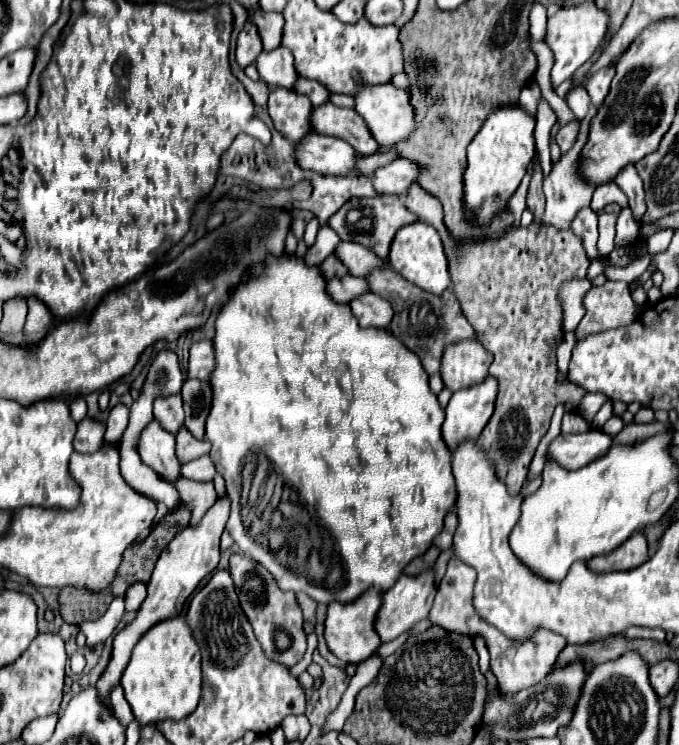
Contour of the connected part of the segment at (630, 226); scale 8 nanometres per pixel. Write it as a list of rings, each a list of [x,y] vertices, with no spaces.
[[[630,208],[622,210],[620,216],[618,216],[618,224],[616,224],[616,240],[614,244],[616,246],[632,246],[638,238],[638,230],[640,230],[640,224],[634,220]]]

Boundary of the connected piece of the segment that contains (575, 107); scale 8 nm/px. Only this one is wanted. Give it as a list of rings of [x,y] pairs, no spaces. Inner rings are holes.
[[[576,86],[576,88],[570,88],[570,92],[566,94],[566,102],[570,106],[570,110],[574,112],[574,116],[578,120],[582,120],[588,112],[588,106],[590,106],[590,96],[586,92],[584,86]]]

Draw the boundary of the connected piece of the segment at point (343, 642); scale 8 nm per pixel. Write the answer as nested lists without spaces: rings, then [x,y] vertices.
[[[368,588],[366,592],[362,592],[356,600],[348,602],[348,604],[330,602],[326,624],[324,624],[324,636],[326,636],[328,648],[338,658],[342,658],[344,662],[350,662],[350,664],[358,664],[376,652],[376,648],[382,644],[380,636],[374,628],[380,604],[382,604],[382,592],[378,588]]]

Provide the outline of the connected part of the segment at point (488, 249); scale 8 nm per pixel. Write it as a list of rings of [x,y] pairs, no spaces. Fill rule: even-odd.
[[[412,184],[412,190],[408,190],[408,196],[404,200],[404,206],[418,216],[420,222],[426,222],[434,226],[442,238],[444,252],[448,256],[448,270],[452,276],[452,290],[456,298],[460,300],[462,312],[468,318],[468,322],[476,328],[476,338],[490,348],[494,354],[494,362],[490,366],[490,374],[498,380],[498,398],[496,408],[482,430],[476,444],[482,448],[482,452],[488,456],[488,460],[494,462],[496,476],[508,486],[508,492],[512,496],[520,494],[520,488],[526,480],[528,466],[532,462],[532,456],[536,452],[536,446],[540,438],[548,432],[552,412],[556,404],[560,402],[572,402],[580,404],[586,396],[586,390],[582,386],[564,382],[560,384],[556,380],[558,366],[556,366],[556,348],[564,340],[562,330],[562,308],[558,300],[560,286],[570,280],[582,280],[586,276],[586,270],[590,266],[590,260],[584,252],[584,246],[578,238],[574,238],[572,230],[556,230],[548,224],[530,224],[528,228],[510,228],[500,238],[454,238],[450,230],[444,224],[442,204],[436,196],[430,196],[422,186]]]

